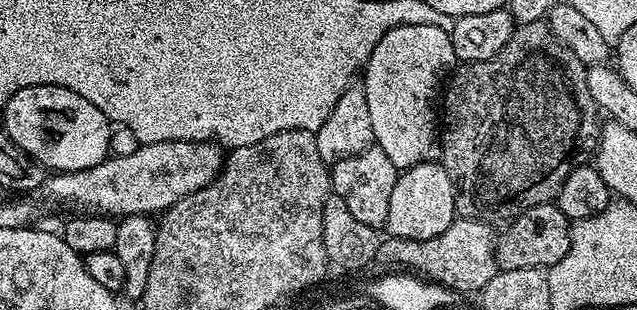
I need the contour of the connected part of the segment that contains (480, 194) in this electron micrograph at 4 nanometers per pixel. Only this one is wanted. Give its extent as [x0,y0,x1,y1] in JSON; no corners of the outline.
[441,39,579,222]

